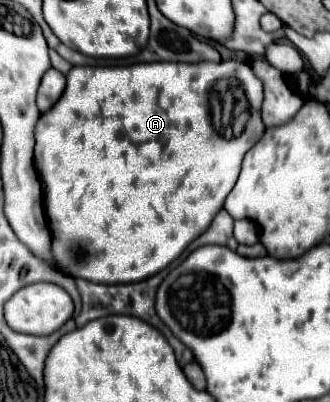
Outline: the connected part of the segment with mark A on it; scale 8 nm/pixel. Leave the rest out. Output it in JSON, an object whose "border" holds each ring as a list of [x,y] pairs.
{"border":[[[227,60],[219,64],[213,64],[213,62],[203,62],[203,64],[153,62],[153,64],[131,64],[131,66],[75,66],[71,68],[71,72],[67,74],[67,88],[63,96],[59,98],[55,108],[51,108],[51,112],[41,114],[37,130],[35,130],[37,132],[35,134],[35,140],[37,140],[35,142],[35,168],[39,172],[39,178],[45,190],[45,218],[51,228],[51,254],[53,254],[55,264],[63,268],[61,272],[65,272],[71,278],[85,278],[85,280],[99,282],[99,284],[131,284],[131,282],[139,282],[139,280],[145,280],[157,274],[167,264],[171,264],[175,258],[179,258],[181,252],[187,248],[187,244],[191,244],[197,236],[201,236],[207,230],[207,224],[211,224],[215,214],[223,208],[223,200],[227,198],[229,190],[233,188],[239,176],[239,168],[241,168],[241,160],[245,152],[263,134],[265,128],[259,128],[259,111],[262,102],[263,84],[247,62],[235,62],[235,60]]]}

